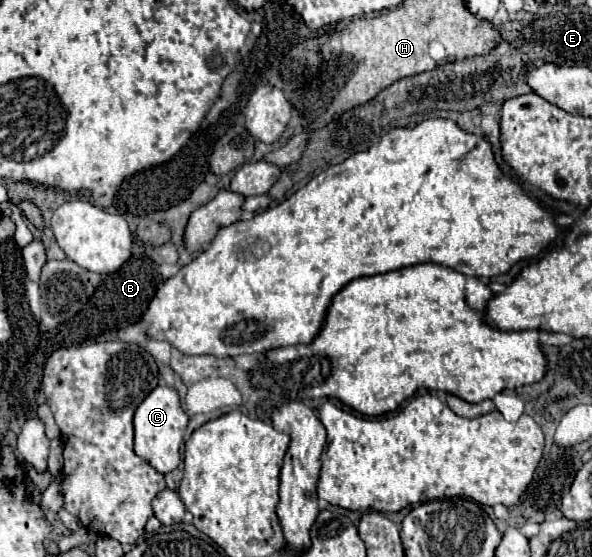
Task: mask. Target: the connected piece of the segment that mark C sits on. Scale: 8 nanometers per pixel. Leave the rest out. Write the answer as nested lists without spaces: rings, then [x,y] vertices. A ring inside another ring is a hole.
[[[157,386],[135,410],[135,452],[145,458],[157,472],[167,474],[179,466],[179,448],[183,444],[183,432],[189,416],[181,408],[179,392],[171,386]]]

